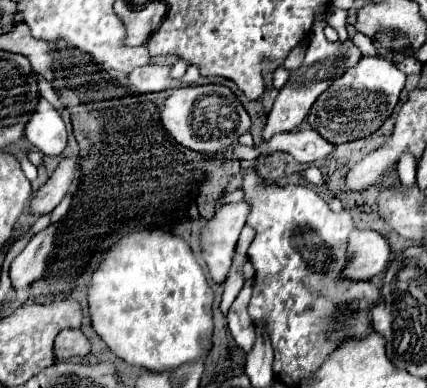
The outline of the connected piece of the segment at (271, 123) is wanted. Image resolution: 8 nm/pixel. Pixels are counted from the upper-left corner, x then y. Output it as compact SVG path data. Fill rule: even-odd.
M318 16L314 21L314 31L310 35L310 45L306 49L306 57L304 63L290 73L288 83L284 85L284 89L280 89L272 111L268 113L268 123L266 129L262 133L264 139L270 139L276 133L284 133L284 131L292 131L294 127L298 127L302 123L302 119L308 115L312 103L332 85L332 81L336 81L340 75L344 75L348 71L348 67L356 65L356 61L360 61L360 57L364 57L360 51L356 53L348 53L344 51L344 43L342 41L328 41L324 37L324 27L327 25L325 16Z

